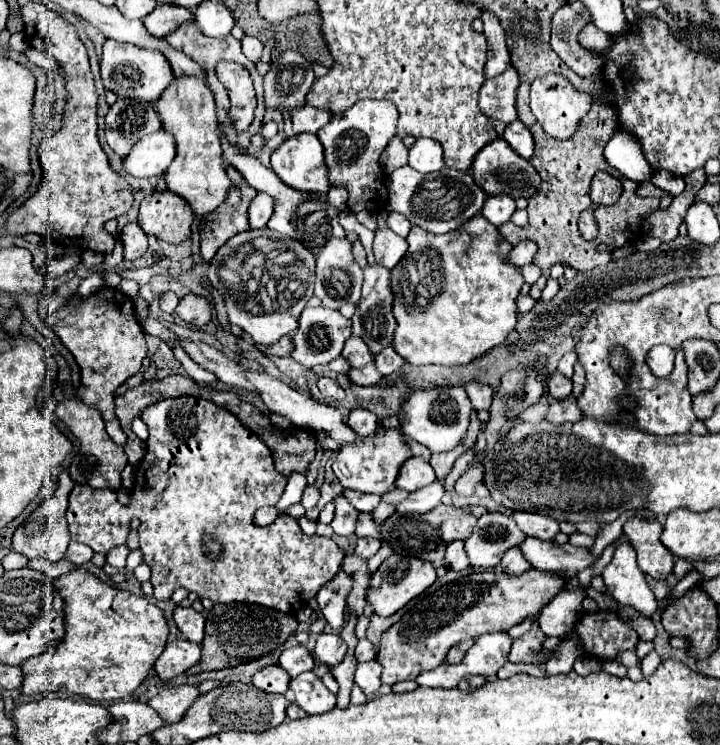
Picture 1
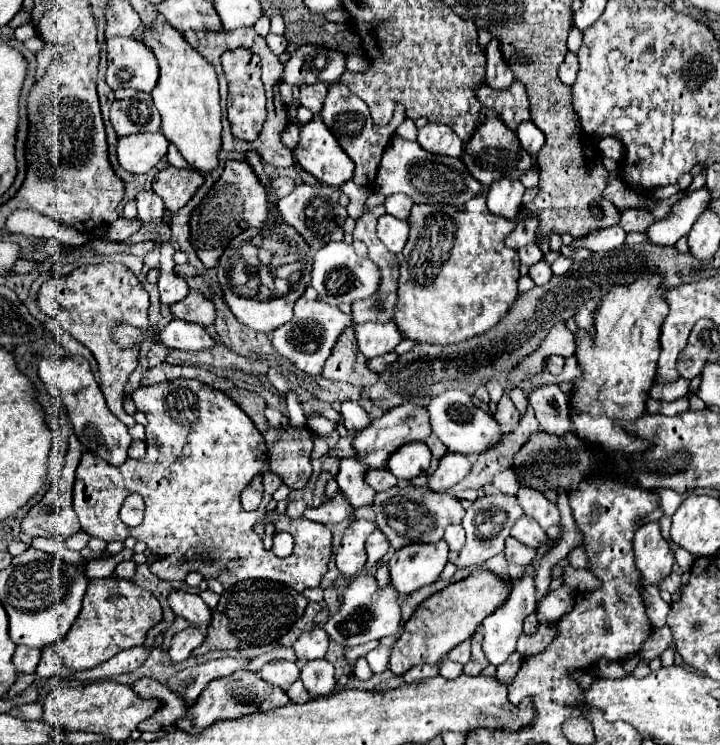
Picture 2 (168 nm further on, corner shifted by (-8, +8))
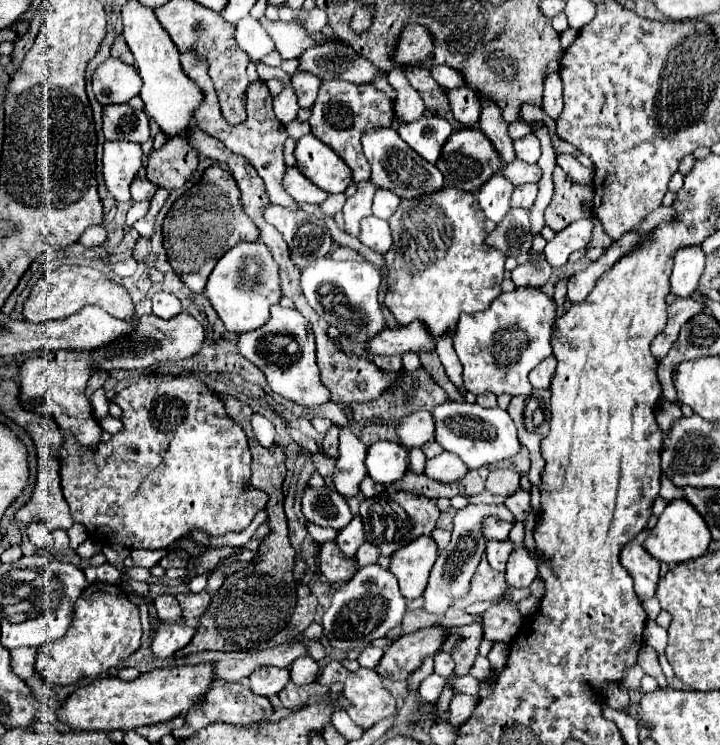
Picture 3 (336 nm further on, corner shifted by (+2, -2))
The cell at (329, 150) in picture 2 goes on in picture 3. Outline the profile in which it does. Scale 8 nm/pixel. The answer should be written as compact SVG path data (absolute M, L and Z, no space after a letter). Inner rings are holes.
M314 134L302 136L296 144L296 164L316 186L330 194L340 194L352 184L352 170L346 162L320 142Z

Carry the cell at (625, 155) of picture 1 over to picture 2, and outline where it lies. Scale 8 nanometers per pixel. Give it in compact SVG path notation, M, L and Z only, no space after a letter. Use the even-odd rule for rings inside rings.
M602 138L598 142L598 150L602 156L612 158L614 162L620 162L620 154L624 154L624 146L620 146L620 142L616 142L616 138Z

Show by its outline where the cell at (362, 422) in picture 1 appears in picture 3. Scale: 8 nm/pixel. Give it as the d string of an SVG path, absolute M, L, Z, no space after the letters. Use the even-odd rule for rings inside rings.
M332 426L332 428L326 432L326 436L324 436L324 440L322 440L322 454L324 454L326 458L336 460L336 456L338 456L338 428L336 428L336 426Z

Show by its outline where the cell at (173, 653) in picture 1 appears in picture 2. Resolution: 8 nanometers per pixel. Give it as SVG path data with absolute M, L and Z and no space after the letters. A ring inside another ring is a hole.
M188 626L180 634L172 638L172 646L168 650L172 662L184 662L190 658L192 650L204 642L204 634L196 626Z

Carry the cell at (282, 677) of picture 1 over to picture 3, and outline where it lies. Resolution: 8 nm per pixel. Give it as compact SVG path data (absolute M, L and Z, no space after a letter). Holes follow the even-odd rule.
M258 668L250 674L250 688L258 696L274 696L290 682L290 674L286 668Z

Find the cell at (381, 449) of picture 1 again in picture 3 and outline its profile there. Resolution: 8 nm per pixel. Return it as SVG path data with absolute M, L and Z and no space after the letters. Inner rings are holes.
M414 412L398 424L396 432L406 448L422 446L434 440L434 418L430 412Z

